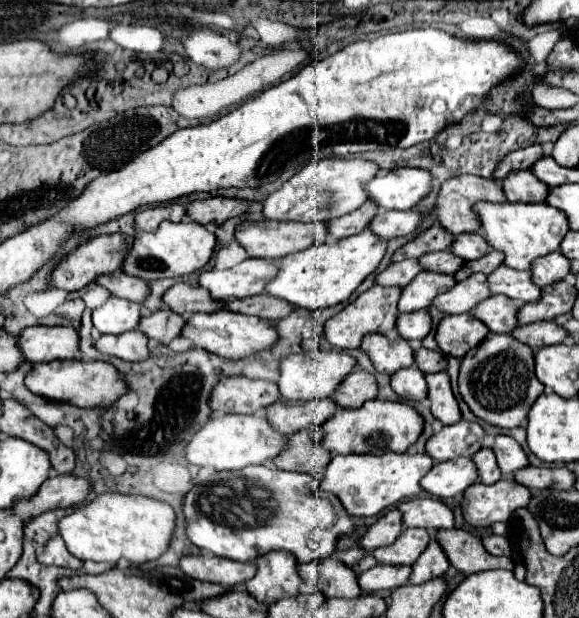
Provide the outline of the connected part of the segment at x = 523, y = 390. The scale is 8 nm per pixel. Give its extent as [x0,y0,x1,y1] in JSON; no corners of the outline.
[458,333,544,429]

